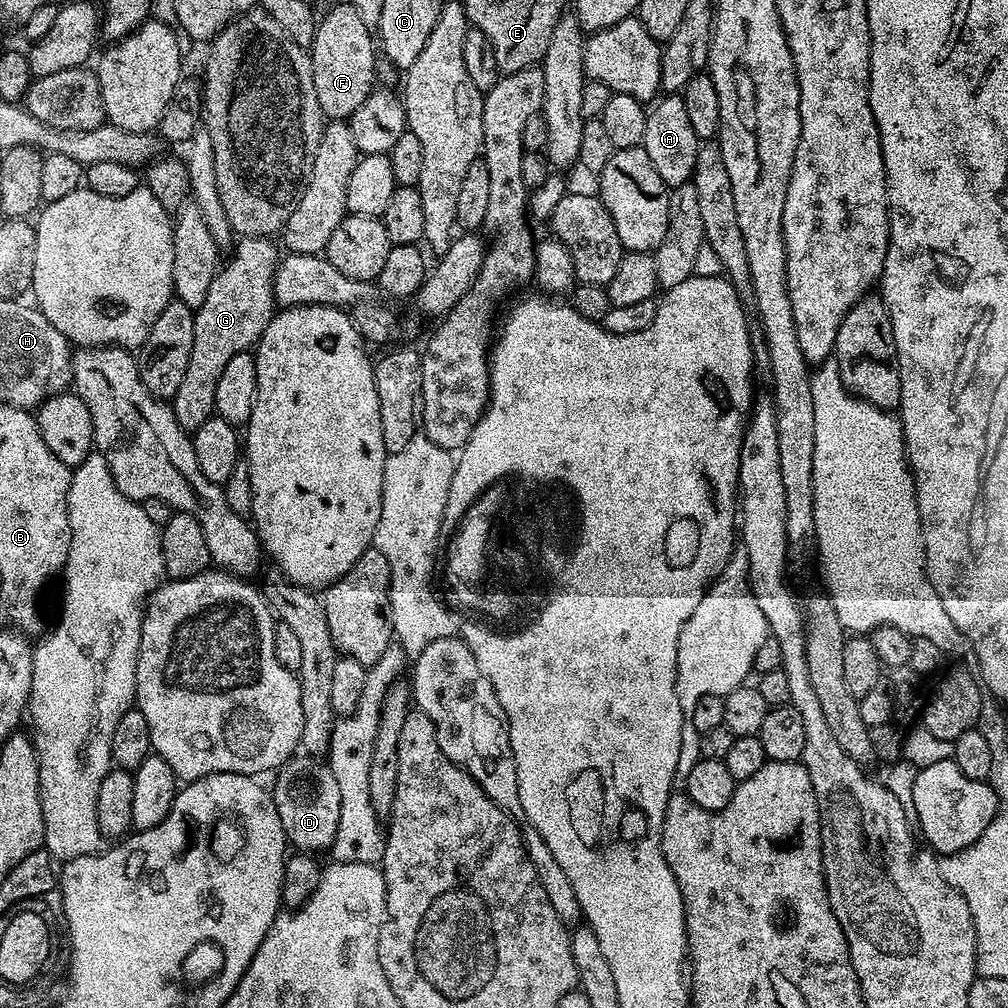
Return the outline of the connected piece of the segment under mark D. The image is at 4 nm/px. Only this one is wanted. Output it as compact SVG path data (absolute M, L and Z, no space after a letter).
M300 754L283 765L275 776L276 785L270 788L272 801L278 810L278 818L282 818L282 830L289 845L309 854L320 854L323 848L324 851L331 849L334 834L338 834L342 797L327 763L315 756Z

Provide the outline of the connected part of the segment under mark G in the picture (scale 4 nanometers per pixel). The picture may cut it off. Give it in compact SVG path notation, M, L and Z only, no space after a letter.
M246 236L239 243L231 249L232 257L223 261L214 282L210 282L206 302L195 309L190 363L186 365L178 394L170 401L178 422L189 434L215 413L214 390L218 390L218 378L222 378L226 362L230 362L234 354L255 349L278 308L272 289L278 263L273 241L263 236Z

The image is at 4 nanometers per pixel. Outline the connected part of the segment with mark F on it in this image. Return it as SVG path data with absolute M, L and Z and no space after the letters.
M350 2L336 4L325 16L319 17L316 37L310 49L314 90L318 94L318 106L329 121L347 121L366 102L377 83L376 66L378 52L374 47L373 33L362 22L358 10Z

